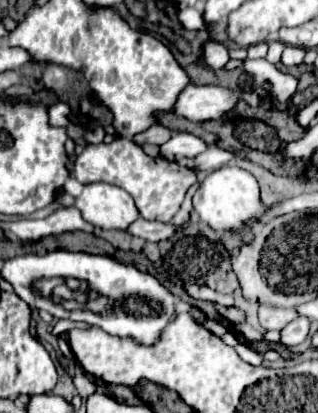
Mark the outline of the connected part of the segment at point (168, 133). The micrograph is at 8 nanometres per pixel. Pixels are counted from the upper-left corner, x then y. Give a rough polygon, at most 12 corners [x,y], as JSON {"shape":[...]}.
{"shape":[[162,123],[134,135],[138,145],[164,145],[174,131]]}

